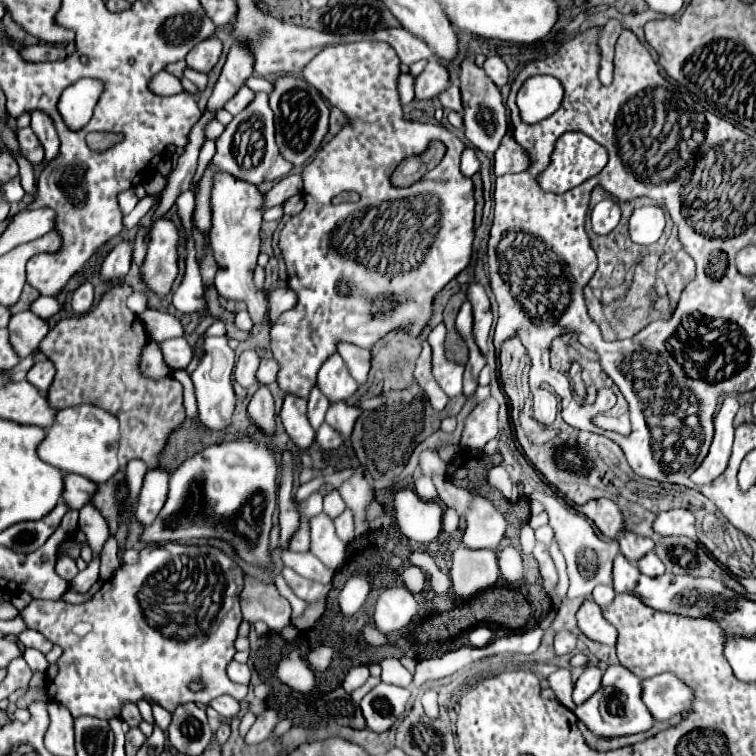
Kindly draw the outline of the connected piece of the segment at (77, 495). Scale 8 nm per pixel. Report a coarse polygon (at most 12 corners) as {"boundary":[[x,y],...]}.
{"boundary":[[65,475],[63,501],[81,509],[93,501],[97,485],[79,475]]}

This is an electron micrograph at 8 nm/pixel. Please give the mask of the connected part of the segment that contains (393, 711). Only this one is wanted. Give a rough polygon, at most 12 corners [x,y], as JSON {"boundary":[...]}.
{"boundary":[[379,683],[361,699],[367,727],[385,733],[409,689]]}

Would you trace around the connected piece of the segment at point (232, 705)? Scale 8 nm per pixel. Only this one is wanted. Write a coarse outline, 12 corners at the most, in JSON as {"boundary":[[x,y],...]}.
{"boundary":[[229,695],[211,705],[223,719],[239,715],[239,703]]}

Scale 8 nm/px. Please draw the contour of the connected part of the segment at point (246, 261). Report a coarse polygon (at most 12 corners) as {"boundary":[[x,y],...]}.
{"boundary":[[215,177],[211,247],[221,297],[265,319],[253,283],[265,193]]}

